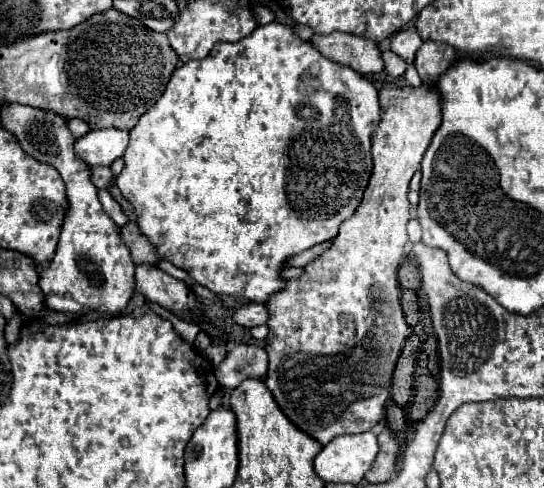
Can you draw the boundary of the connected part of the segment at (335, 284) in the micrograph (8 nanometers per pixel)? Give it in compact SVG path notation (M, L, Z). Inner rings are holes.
M421 85L417 89L381 89L379 103L381 121L371 135L373 173L369 177L361 205L353 217L341 223L333 245L325 249L313 263L305 265L299 277L289 279L285 287L273 293L273 297L269 297L265 303L269 313L269 335L265 339L269 367L265 387L271 391L285 417L321 445L327 445L337 435L371 431L383 419L383 407L389 397L393 369L403 349L405 337L409 335L409 325L399 301L401 287L397 281L397 269L405 259L405 227L411 219L407 187L413 173L419 169L421 157L427 151L431 137L441 125L441 109L439 95L431 85Z

